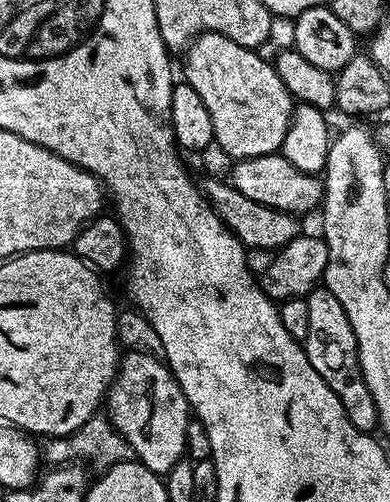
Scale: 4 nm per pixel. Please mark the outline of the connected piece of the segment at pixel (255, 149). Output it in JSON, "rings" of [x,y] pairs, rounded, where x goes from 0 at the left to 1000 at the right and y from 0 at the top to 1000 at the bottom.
{"rings":[[[544,62],[492,78],[474,102],[479,135],[467,155],[526,201],[546,239],[549,283],[603,321],[708,307],[746,247],[751,199],[741,177],[710,153],[703,131],[664,108],[662,100],[608,90],[608,82]]]}

